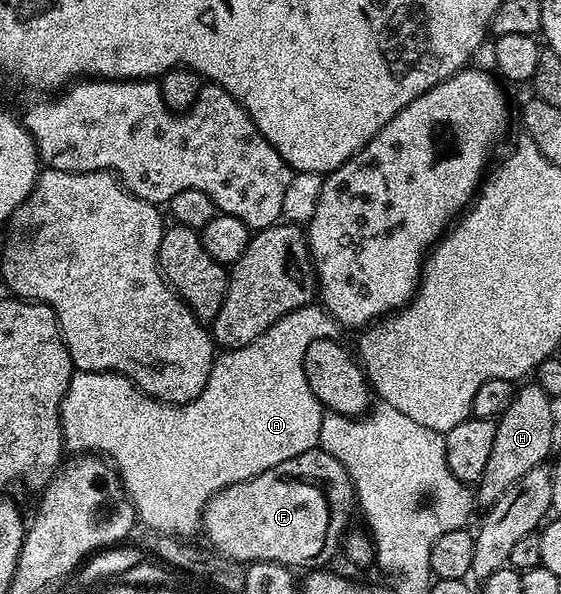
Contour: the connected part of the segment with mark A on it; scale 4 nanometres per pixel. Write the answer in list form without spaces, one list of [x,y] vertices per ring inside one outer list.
[[[311,303],[300,307],[296,311],[284,315],[276,323],[272,323],[272,327],[268,327],[268,331],[264,331],[264,335],[260,335],[257,341],[248,343],[239,349],[219,352],[214,358],[214,366],[208,375],[208,383],[204,387],[204,391],[200,391],[200,395],[196,395],[196,399],[189,401],[187,405],[168,405],[164,401],[156,400],[155,397],[149,397],[129,377],[120,373],[75,372],[74,376],[70,378],[68,391],[62,400],[62,439],[65,448],[74,455],[101,455],[103,458],[109,459],[119,479],[122,480],[122,485],[126,488],[127,497],[133,501],[135,509],[142,511],[146,521],[150,521],[150,524],[156,525],[160,529],[189,532],[194,528],[195,518],[202,517],[206,504],[224,487],[252,479],[256,475],[276,467],[276,463],[288,463],[288,459],[296,459],[308,450],[318,448],[320,423],[324,410],[322,404],[316,399],[316,395],[312,395],[312,387],[308,387],[308,379],[304,375],[304,351],[308,351],[308,347],[312,343],[316,343],[316,339],[337,338],[338,332],[340,332],[338,322],[327,309],[322,308],[321,304]]]

